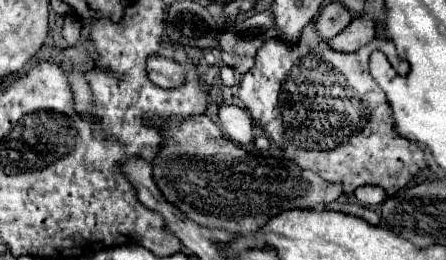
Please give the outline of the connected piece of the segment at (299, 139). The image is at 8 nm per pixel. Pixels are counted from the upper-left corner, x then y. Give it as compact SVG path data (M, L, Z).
M308 24L294 44L286 44L284 40L266 42L256 54L254 68L244 74L242 82L238 84L240 100L246 104L246 110L260 124L260 128L288 154L288 158L294 160L300 168L320 174L328 182L340 182L346 196L354 194L354 190L364 184L382 186L388 196L392 196L428 166L424 152L414 142L402 138L396 132L386 94L368 72L368 58L374 50L386 52L390 64L404 72L404 60L396 56L396 48L390 40L376 38L356 52L346 54L334 50L328 40L318 38L314 24Z

